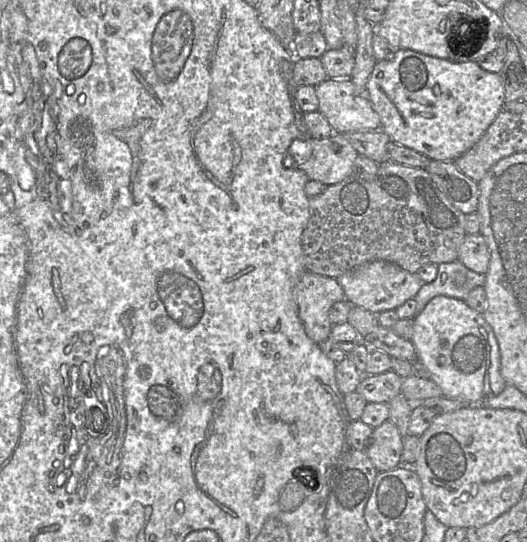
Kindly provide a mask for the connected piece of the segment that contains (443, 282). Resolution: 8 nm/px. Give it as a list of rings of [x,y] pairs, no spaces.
[[[458,260],[451,263],[441,263],[438,265],[435,280],[425,283],[414,297],[417,303],[416,315],[420,314],[428,302],[436,296],[465,301],[472,289],[484,286],[484,284],[485,275],[468,269]]]

